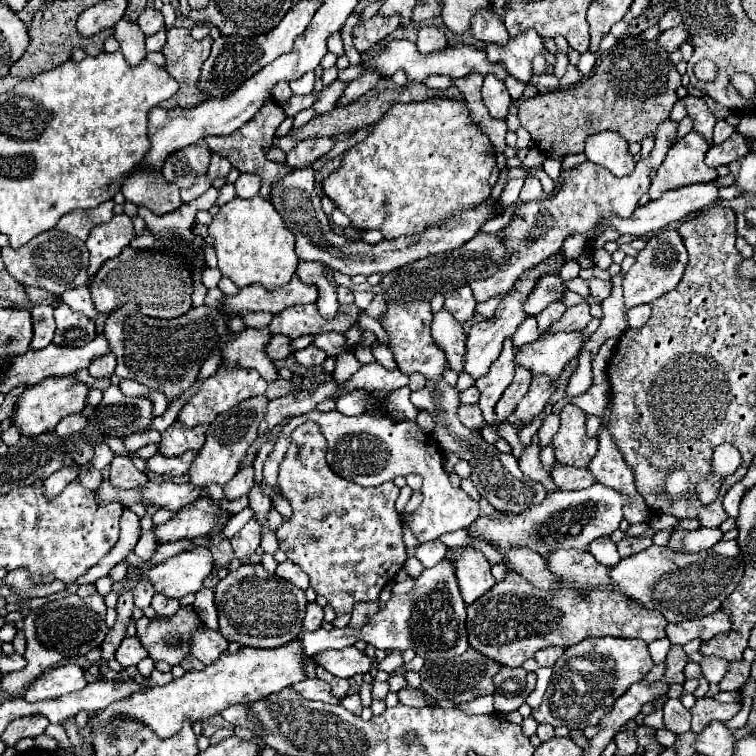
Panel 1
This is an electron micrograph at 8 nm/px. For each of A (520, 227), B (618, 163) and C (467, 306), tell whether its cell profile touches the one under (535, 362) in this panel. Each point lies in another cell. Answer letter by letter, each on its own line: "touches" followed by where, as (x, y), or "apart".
A: apart
B: apart
C: apart

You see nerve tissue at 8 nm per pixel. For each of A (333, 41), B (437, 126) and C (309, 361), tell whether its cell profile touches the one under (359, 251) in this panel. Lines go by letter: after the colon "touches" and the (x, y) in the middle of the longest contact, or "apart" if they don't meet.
A: apart
B: touches (437, 224)
C: apart

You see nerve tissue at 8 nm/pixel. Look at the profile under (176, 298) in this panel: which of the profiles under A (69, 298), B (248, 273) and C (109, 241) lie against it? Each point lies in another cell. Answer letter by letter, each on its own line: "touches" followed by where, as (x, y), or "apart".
A: touches (92, 299)
B: apart
C: touches (105, 262)

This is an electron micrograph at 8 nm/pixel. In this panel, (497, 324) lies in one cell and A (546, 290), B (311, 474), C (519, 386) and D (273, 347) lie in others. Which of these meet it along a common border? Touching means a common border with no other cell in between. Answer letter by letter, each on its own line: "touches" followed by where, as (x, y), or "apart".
A: touches (530, 291)
B: apart
C: apart
D: apart

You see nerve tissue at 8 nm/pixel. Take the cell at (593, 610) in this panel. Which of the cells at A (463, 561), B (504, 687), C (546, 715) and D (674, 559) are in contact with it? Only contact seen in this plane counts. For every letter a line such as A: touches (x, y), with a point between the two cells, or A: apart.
A: touches (482, 593)
B: touches (511, 666)
C: touches (609, 635)
D: touches (645, 607)

